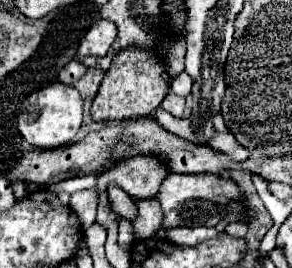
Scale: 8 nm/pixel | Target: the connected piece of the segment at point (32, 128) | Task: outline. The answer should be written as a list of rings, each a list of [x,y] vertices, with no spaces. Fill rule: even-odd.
[[[60,82],[30,94],[22,102],[22,108],[18,114],[18,130],[24,136],[24,140],[44,150],[52,150],[72,142],[80,124],[82,124],[82,96],[74,86],[66,86]]]

